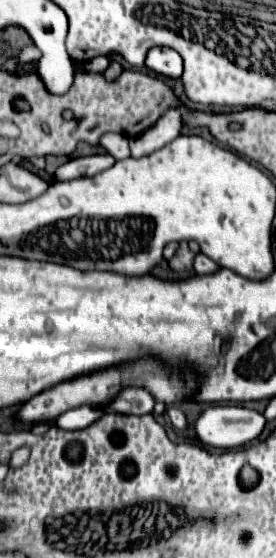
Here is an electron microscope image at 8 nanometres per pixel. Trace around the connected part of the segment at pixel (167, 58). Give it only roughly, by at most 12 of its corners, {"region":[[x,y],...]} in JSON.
{"region":[[172,48],[148,50],[146,66],[166,78],[182,76]]}

